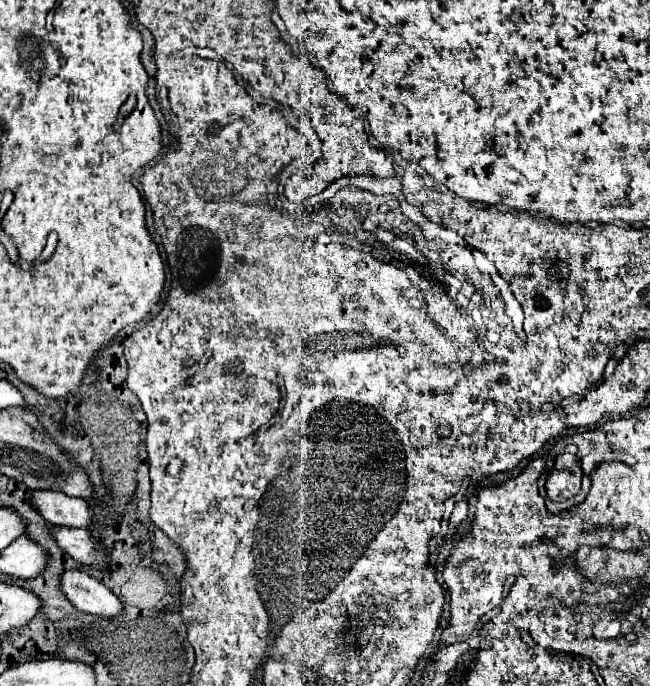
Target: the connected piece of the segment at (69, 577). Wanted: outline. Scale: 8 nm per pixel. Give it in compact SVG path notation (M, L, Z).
M84 570L64 572L60 588L80 612L104 618L124 614L124 602L120 602L120 598L112 590L108 590L96 578L88 576Z

